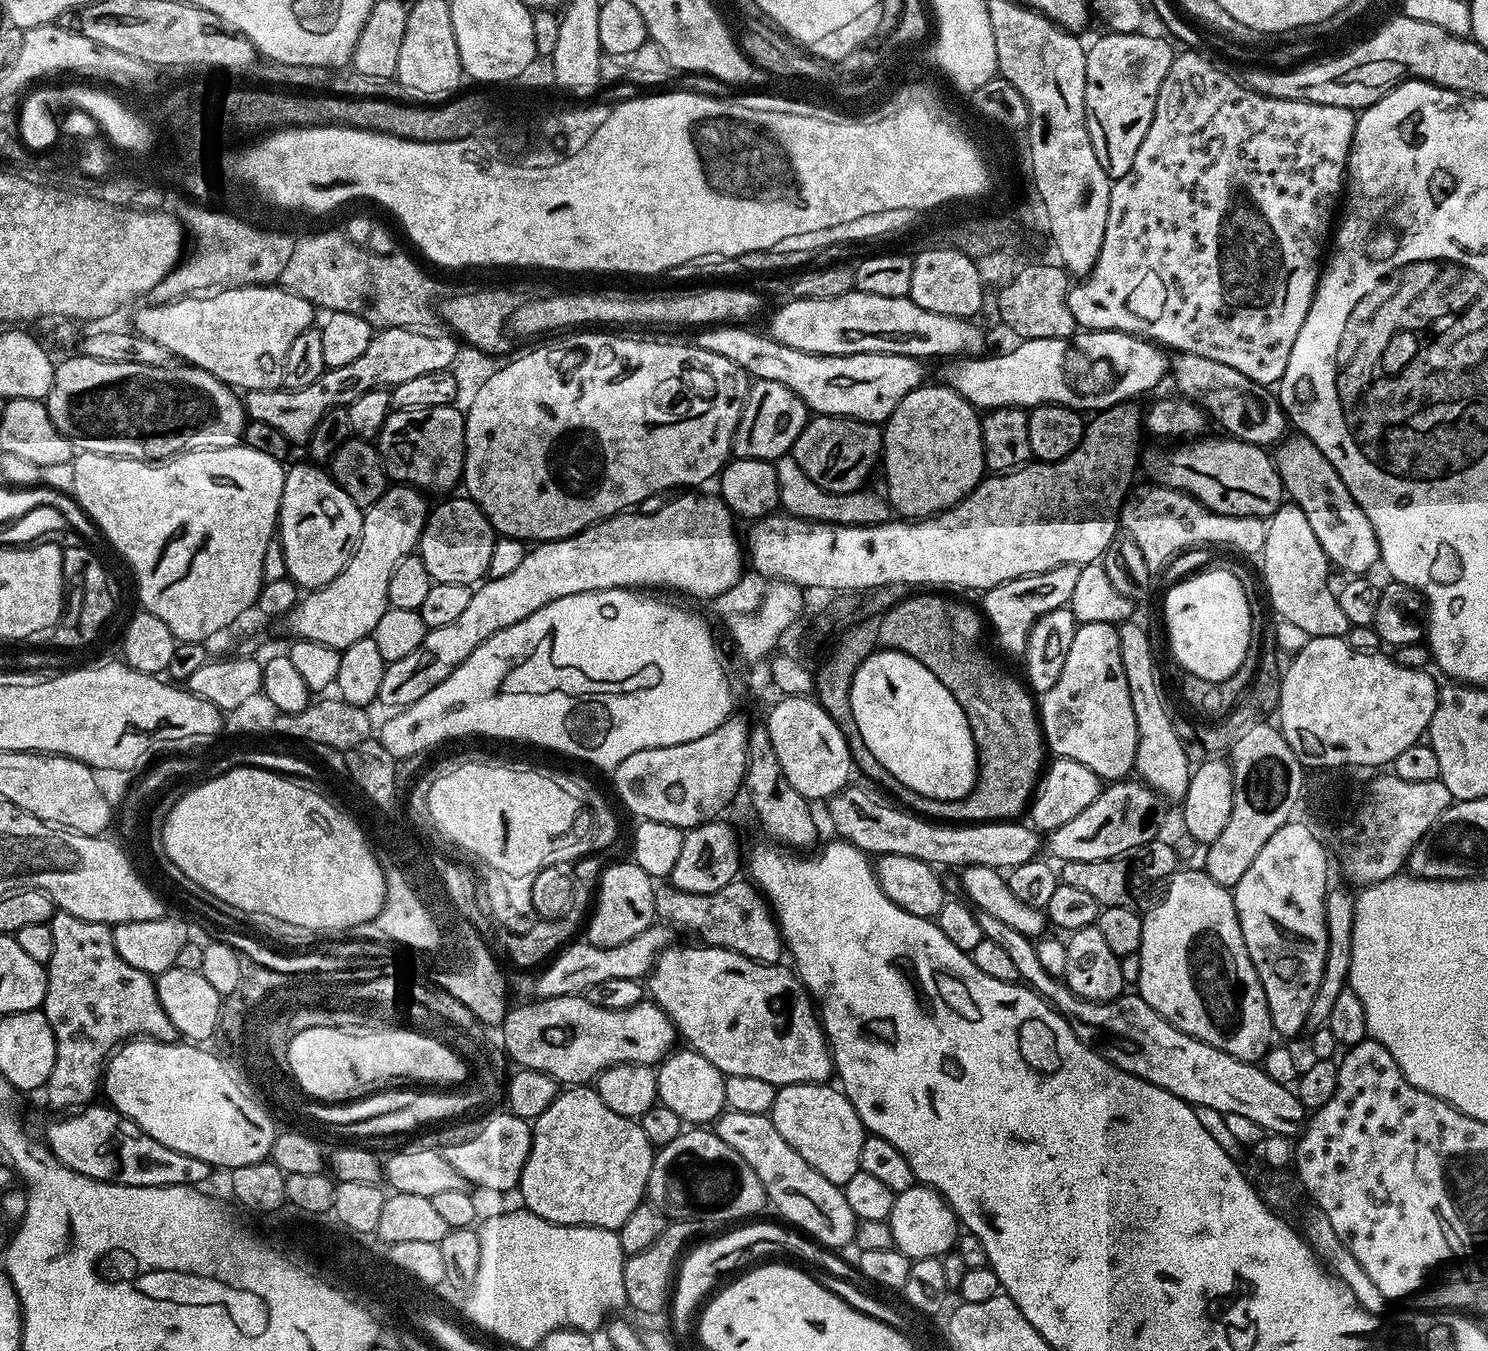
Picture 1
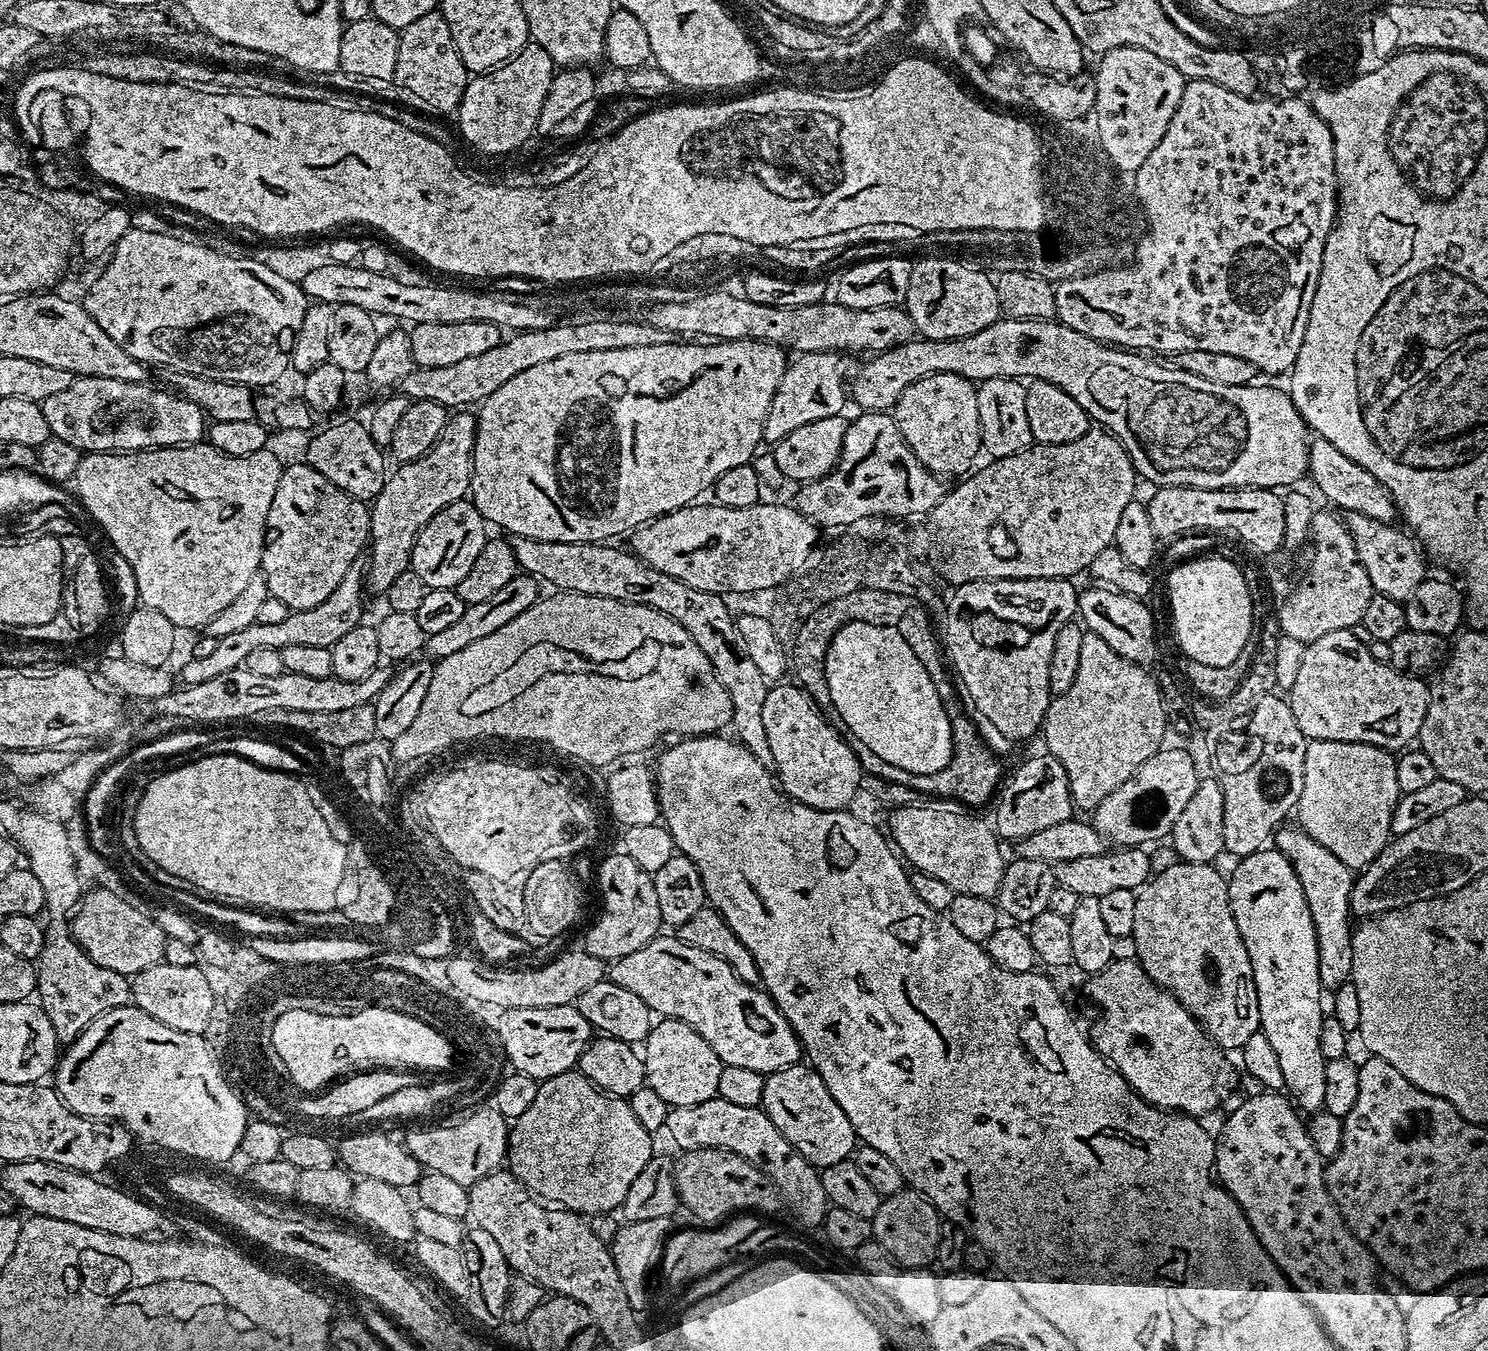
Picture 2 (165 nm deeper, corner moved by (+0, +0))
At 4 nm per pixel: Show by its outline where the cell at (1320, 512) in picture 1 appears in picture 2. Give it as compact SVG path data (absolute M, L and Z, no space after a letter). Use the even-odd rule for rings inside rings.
M1357 512L1347 513L1346 523L1350 538L1354 542L1354 550L1358 552L1358 562L1362 562L1370 578L1373 593L1399 602L1407 600L1408 595L1426 579L1425 557L1417 541L1411 535L1403 536L1402 533L1392 528L1394 526L1371 520Z

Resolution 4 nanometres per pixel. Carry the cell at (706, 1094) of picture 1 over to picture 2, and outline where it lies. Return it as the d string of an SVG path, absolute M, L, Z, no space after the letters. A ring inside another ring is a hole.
M664 1026L659 1030L661 1032L657 1031L647 1045L646 1084L651 1095L658 1097L676 1114L701 1112L711 1108L717 1103L720 1094L722 1070L690 1033L675 1026Z

